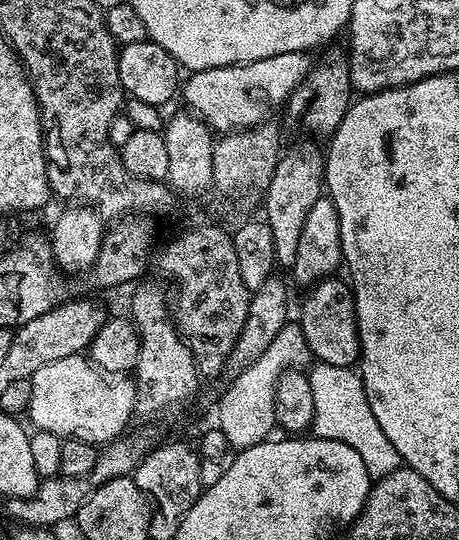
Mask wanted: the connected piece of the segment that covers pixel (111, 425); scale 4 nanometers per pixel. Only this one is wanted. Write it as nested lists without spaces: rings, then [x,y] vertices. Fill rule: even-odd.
[[[83,355],[46,362],[31,378],[30,406],[26,420],[33,429],[61,438],[103,446],[125,435],[132,411],[138,408],[136,385],[128,378],[109,379]],[[112,380],[112,381],[108,381]]]

